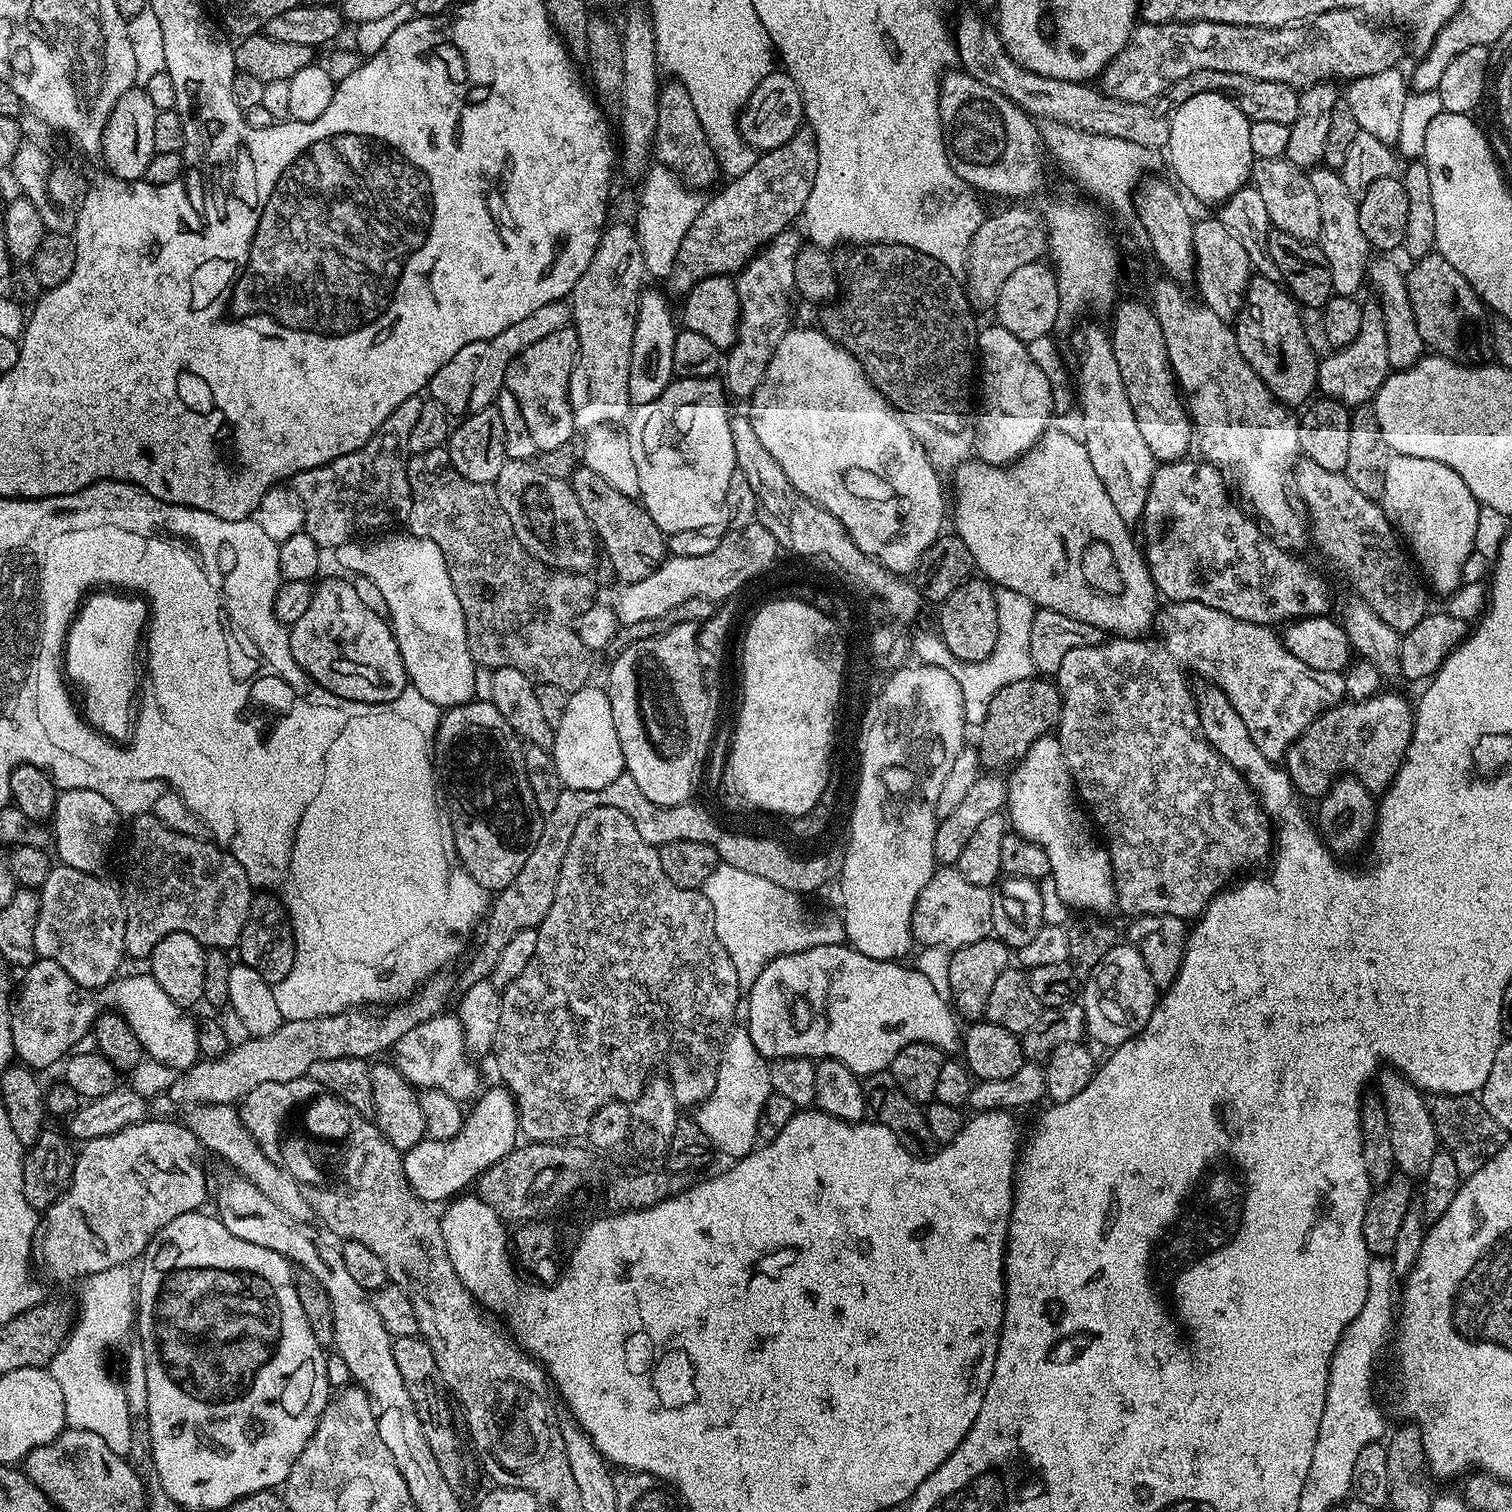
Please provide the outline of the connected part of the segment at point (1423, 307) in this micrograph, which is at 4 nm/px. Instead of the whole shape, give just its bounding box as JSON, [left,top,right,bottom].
[1406,254,1489,364]

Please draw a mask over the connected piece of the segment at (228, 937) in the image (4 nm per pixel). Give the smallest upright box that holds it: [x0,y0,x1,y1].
[124,814,254,961]

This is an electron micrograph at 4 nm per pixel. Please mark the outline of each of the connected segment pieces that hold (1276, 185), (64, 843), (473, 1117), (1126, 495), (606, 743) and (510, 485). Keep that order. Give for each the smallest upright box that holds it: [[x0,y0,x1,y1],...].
[[1250,157,1322,242],[50,789,116,873],[416,1086,520,1194],[1072,324,1158,526],[550,684,625,790],[494,459,597,574]]

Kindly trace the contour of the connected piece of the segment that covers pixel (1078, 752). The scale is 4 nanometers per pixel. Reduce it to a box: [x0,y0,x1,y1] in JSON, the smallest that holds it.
[1054,602,1345,922]

